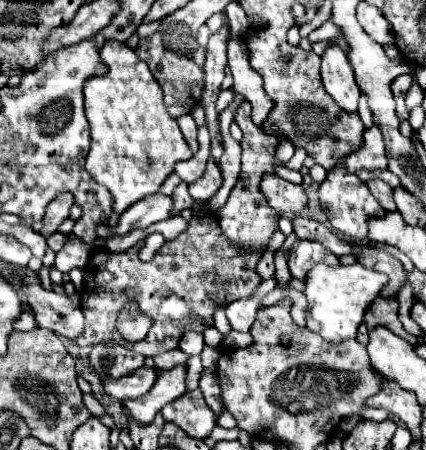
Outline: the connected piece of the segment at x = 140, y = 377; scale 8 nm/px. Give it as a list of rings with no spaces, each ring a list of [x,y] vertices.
[[[141,367],[135,373],[119,377],[119,379],[105,375],[101,383],[103,383],[103,391],[109,397],[117,401],[125,401],[125,399],[137,399],[145,395],[153,387],[153,381],[155,381],[155,369]]]

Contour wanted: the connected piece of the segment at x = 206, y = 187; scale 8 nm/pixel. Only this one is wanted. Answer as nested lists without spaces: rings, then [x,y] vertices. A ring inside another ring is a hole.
[[[209,157],[205,173],[197,181],[189,183],[189,193],[191,193],[191,197],[195,201],[209,201],[217,193],[217,189],[221,187],[221,183],[223,183],[221,171],[219,171],[215,159]]]

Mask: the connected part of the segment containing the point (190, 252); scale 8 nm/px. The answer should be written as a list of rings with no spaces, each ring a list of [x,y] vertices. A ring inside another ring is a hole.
[[[195,203],[191,212],[193,219],[189,221],[187,231],[177,239],[167,241],[151,261],[139,259],[143,243],[137,243],[123,253],[109,253],[107,257],[103,247],[95,249],[97,253],[91,255],[85,271],[85,289],[81,299],[85,331],[75,341],[77,345],[115,341],[141,353],[143,357],[153,357],[177,347],[183,329],[195,329],[201,333],[203,325],[211,325],[213,309],[217,305],[227,305],[253,293],[253,289],[261,283],[255,265],[267,246],[248,250],[243,245],[229,245],[229,241],[221,237],[217,216],[205,203]],[[133,301],[139,305],[141,313],[153,319],[151,331],[139,343],[129,343],[115,329],[121,307]]]

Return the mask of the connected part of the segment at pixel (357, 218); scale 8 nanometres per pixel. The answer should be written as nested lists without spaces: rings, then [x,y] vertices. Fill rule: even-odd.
[[[339,159],[333,169],[329,169],[327,179],[319,185],[319,203],[323,213],[327,215],[333,229],[349,235],[355,241],[361,241],[367,237],[367,219],[369,217],[381,217],[383,207],[377,203],[377,199],[371,195],[367,183],[363,183],[357,175],[347,173],[345,161]]]

